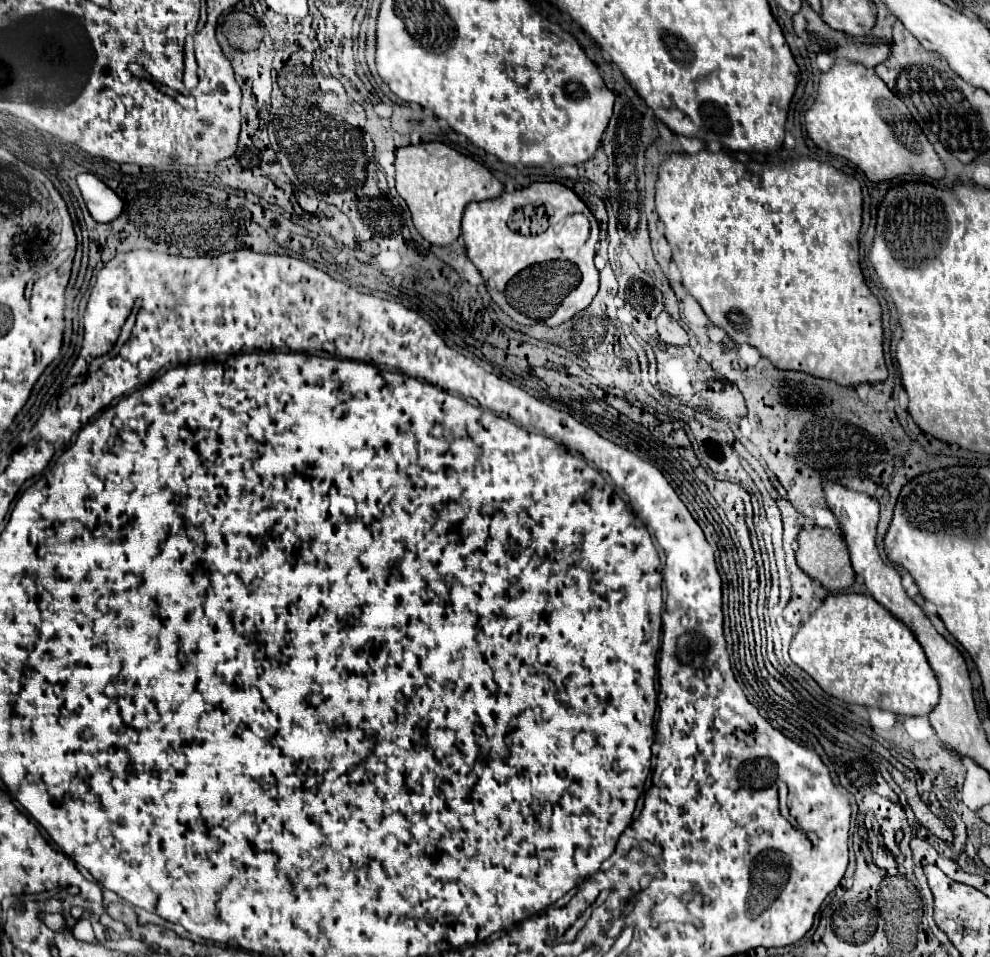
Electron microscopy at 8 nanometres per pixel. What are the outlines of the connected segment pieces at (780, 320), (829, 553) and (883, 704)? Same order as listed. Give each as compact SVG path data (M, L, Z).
M701 151L694 155L672 153L671 157L659 169L657 193L655 193L657 213L665 225L665 237L673 251L673 261L677 263L683 275L683 287L697 299L697 303L707 313L709 321L721 329L735 341L747 343L763 357L767 357L777 369L793 369L803 371L807 375L815 375L821 379L835 381L843 387L857 387L861 383L881 383L887 379L887 365L883 353L883 321L881 321L881 305L877 297L871 293L869 285L859 267L859 231L863 223L863 195L861 185L837 171L829 163L819 163L809 157L801 157L791 163L771 163L757 159L735 159L725 153Z
M813 527L813 529L803 529L799 533L799 547L797 547L797 565L815 581L819 581L823 587L827 587L829 591L835 589L847 589L853 579L855 579L855 571L851 567L851 559L849 559L849 549L843 541L841 535L835 535L831 529L823 529L823 527Z
M837 593L827 597L825 603L809 617L807 623L801 625L799 633L793 637L789 655L791 661L807 671L825 693L845 703L879 707L895 715L929 715L939 703L939 681L925 659L923 647L903 623L899 623L869 595Z

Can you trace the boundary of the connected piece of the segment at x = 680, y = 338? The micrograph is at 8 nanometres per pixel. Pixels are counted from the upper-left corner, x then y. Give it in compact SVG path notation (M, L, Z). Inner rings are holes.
M661 313L657 317L657 329L659 329L659 337L661 341L669 343L669 345L687 345L689 343L689 337L687 337L687 331L669 315L669 313Z

